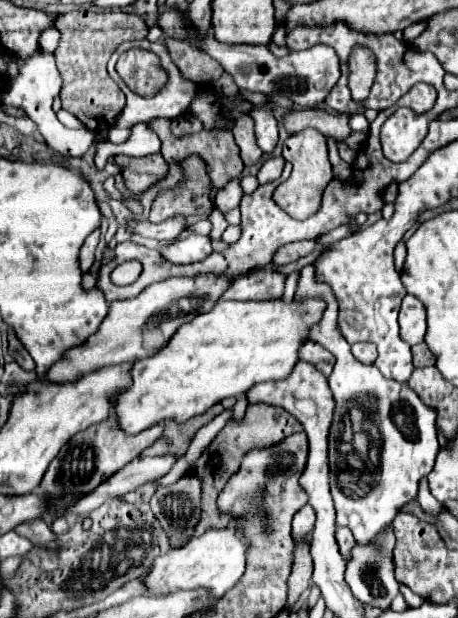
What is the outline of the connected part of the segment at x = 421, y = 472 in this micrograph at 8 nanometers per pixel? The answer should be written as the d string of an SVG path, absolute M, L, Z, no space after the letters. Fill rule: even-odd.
M300 271L294 299L300 301L312 297L324 299L326 311L322 313L322 319L314 323L314 327L310 327L308 339L320 343L336 357L332 377L328 377L328 383L332 383L332 395L336 403L334 419L330 427L330 449L336 455L330 457L330 491L336 505L336 525L348 527L358 543L368 543L396 517L402 505L410 503L416 497L418 481L432 471L434 459L440 449L436 437L436 425L434 425L436 411L426 407L406 383L386 379L376 369L376 365L362 365L352 357L348 341L336 329L338 303L332 297L330 287L324 283L316 283L314 273L308 273L308 277L304 277ZM352 407L364 407L382 433L382 447L380 447L376 475L354 475L354 467L350 463L346 461L340 463L340 449L338 449L340 421Z

